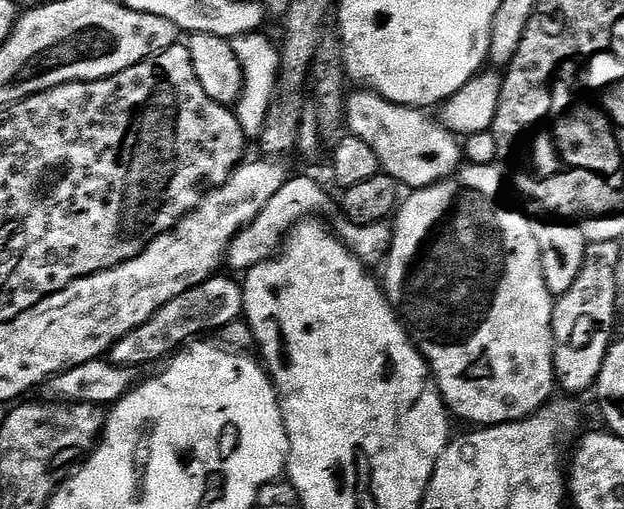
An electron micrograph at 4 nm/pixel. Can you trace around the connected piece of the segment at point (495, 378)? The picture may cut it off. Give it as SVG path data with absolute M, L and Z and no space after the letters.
M468 162L460 166L445 179L438 179L428 187L421 187L410 192L411 195L402 200L397 214L393 219L393 234L391 236L391 249L387 252L385 268L387 272L381 275L381 283L385 288L387 300L391 302L403 326L407 328L415 341L436 383L443 395L452 416L460 415L468 419L471 425L494 425L497 423L510 423L517 419L526 419L534 415L548 403L552 402L557 391L555 382L555 338L553 337L553 296L551 290L545 285L545 277L541 269L541 253L535 236L535 223L523 211L518 211L507 200L507 187L505 175L498 171L497 166L490 163L475 164Z

